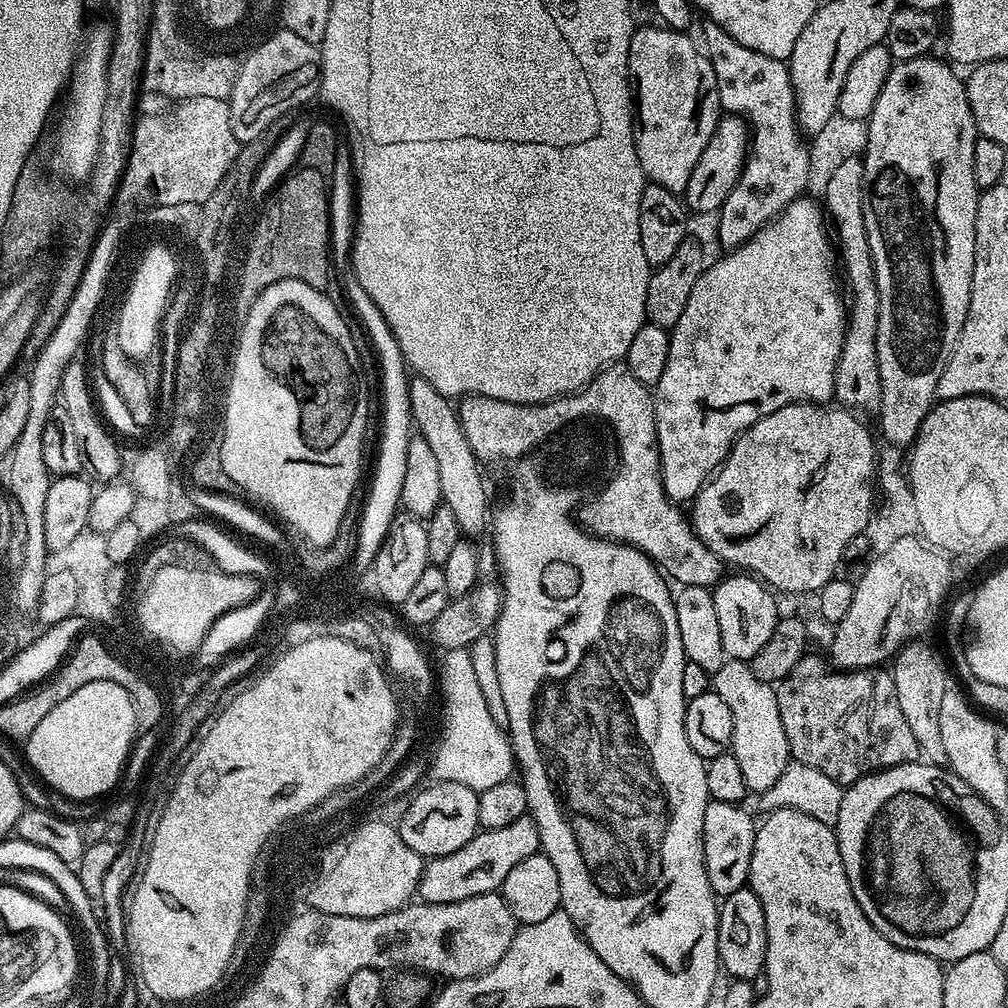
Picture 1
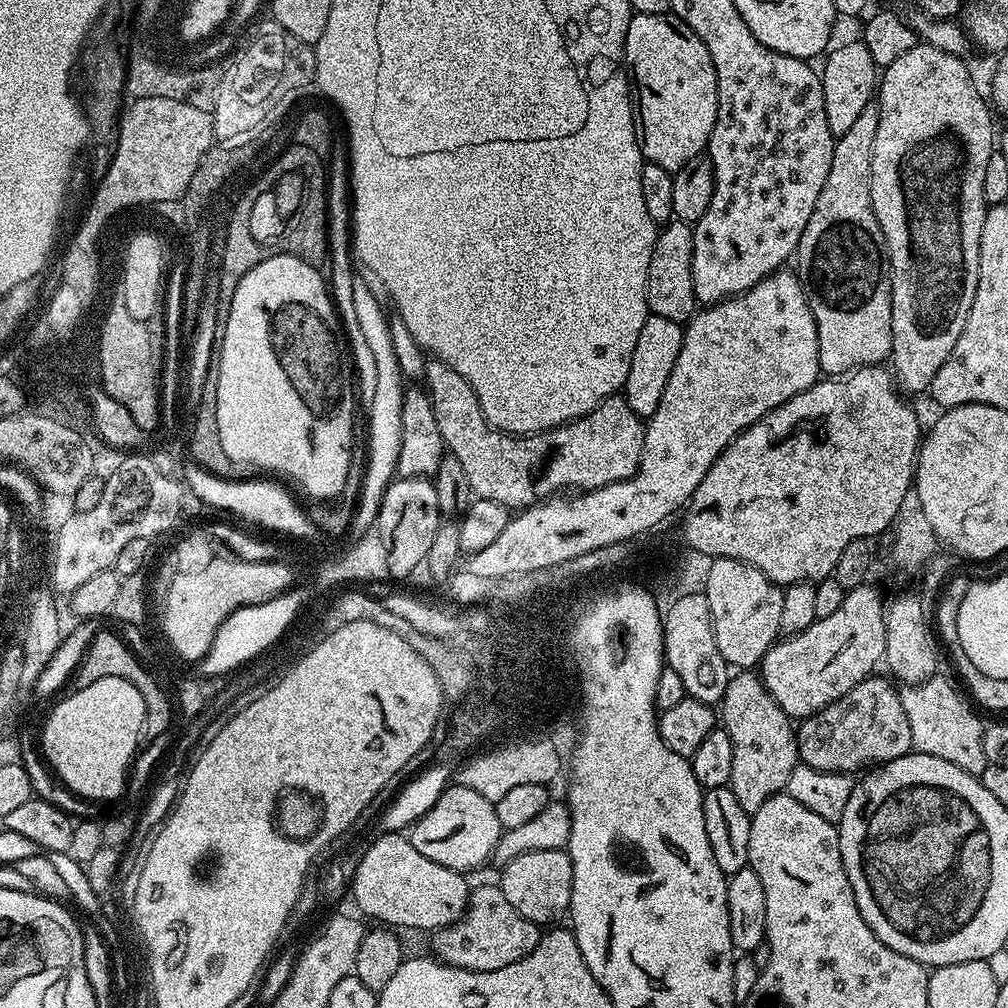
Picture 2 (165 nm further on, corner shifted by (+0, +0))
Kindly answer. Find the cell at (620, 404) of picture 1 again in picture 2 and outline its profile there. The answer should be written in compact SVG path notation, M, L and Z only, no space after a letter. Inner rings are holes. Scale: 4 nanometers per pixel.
M435 358L429 359L422 377L422 384L428 393L430 402L434 406L434 419L438 422L438 434L442 434L442 442L444 443L445 449L447 449L454 458L458 458L458 463L464 468L466 479L470 482L473 493L481 500L502 502L502 506L506 506L510 510L523 510L532 507L533 504L539 504L557 494L563 493L565 490L601 488L602 486L610 486L614 482L629 480L629 478L636 473L640 465L642 450L644 449L646 424L641 416L634 414L630 410L630 406L624 401L623 395L617 394L608 396L597 408L590 410L590 414L579 416L577 420L571 420L568 424L560 424L557 428L547 428L544 432L534 432L531 434L513 434L511 432L502 432L500 429L494 428L489 424L487 418L482 414L482 406L478 402L478 398L470 386L470 382L466 382L466 378L462 378L462 374L458 374L458 370L450 370L450 366L446 366L442 361Z

